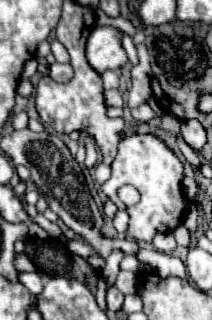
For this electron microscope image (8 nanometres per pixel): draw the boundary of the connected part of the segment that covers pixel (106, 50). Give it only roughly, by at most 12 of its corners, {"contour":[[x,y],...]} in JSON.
{"contour":[[95,26],[87,60],[99,74],[127,62],[121,32]]}

